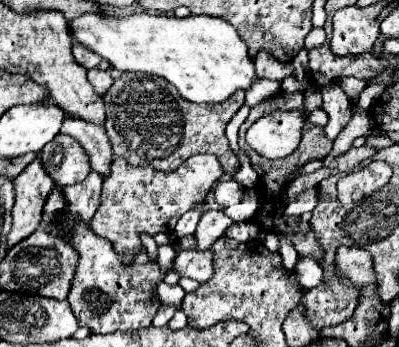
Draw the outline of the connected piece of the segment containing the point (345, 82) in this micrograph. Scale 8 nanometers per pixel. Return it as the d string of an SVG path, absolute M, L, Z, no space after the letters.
M347 76L347 78L339 78L339 80L335 80L335 82L345 90L345 94L349 96L349 100L351 100L353 104L357 102L361 90L367 86L367 84L363 84L363 80L359 80L359 78L351 78L351 76Z

